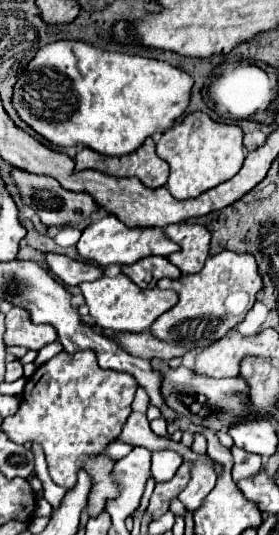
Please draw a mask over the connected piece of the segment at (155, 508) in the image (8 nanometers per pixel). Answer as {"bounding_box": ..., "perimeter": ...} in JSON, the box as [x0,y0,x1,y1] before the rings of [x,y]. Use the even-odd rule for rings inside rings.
{"bounding_box":[148,463,190,519],"perimeter":[[[182,463],[172,481],[156,485],[148,505],[148,513],[152,515],[152,519],[160,519],[168,511],[170,499],[180,495],[180,491],[188,485],[188,479],[190,479],[190,463]]]}

